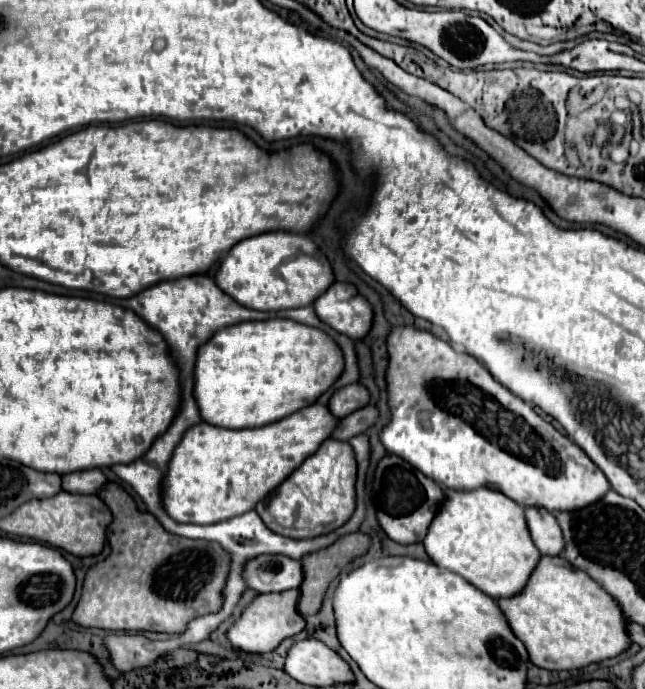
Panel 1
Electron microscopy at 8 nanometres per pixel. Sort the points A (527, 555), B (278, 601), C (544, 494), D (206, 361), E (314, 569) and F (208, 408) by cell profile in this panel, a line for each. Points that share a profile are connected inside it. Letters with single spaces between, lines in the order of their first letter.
A
B
C
D F
E

